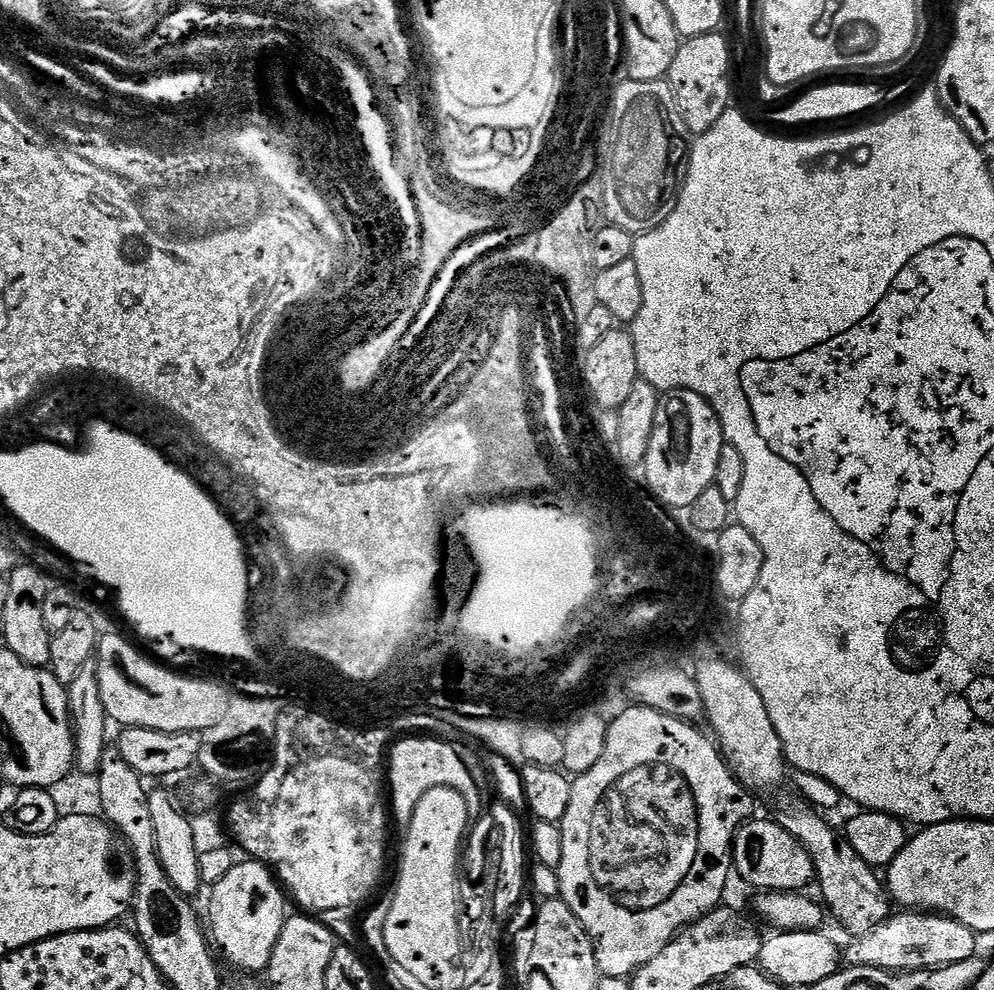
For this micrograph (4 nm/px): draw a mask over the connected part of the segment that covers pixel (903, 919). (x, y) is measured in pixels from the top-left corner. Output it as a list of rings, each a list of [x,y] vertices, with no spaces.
[[[900,910],[900,913],[889,915],[881,924],[876,924],[870,934],[853,939],[849,948],[842,952],[845,965],[861,968],[884,968],[887,972],[921,972],[923,968],[945,968],[954,966],[958,962],[966,962],[966,958],[977,955],[977,933],[972,932],[962,922],[953,920],[952,917],[923,910]]]

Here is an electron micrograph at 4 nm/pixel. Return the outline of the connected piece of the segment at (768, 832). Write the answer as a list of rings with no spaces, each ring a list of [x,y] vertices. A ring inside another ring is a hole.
[[[753,818],[740,826],[732,850],[735,875],[752,888],[764,892],[799,893],[816,879],[816,867],[810,854],[775,819]]]

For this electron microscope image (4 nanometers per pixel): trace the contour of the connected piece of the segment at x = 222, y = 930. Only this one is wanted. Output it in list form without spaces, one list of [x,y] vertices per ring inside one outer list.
[[[251,858],[245,861],[245,864],[238,862],[222,882],[211,885],[212,901],[208,904],[208,920],[212,923],[210,936],[215,947],[224,951],[225,958],[234,967],[244,972],[263,973],[274,954],[278,934],[282,934],[286,919],[285,893],[277,877],[265,865]]]

